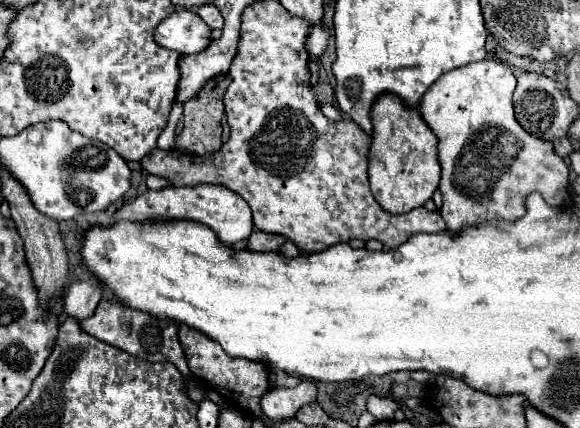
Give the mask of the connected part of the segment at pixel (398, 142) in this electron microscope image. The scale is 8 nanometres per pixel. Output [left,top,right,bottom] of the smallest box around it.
[370,95,438,215]

